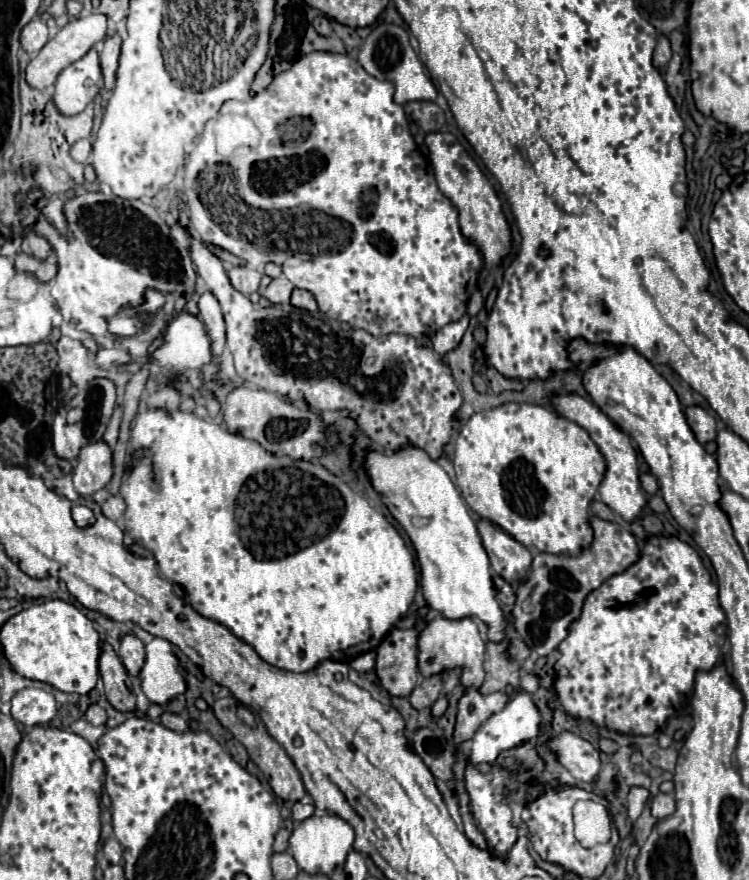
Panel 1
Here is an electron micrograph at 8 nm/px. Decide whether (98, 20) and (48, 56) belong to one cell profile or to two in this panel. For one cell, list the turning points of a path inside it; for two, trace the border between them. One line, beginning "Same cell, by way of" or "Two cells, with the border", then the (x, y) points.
Same cell, by way of (75, 40)

